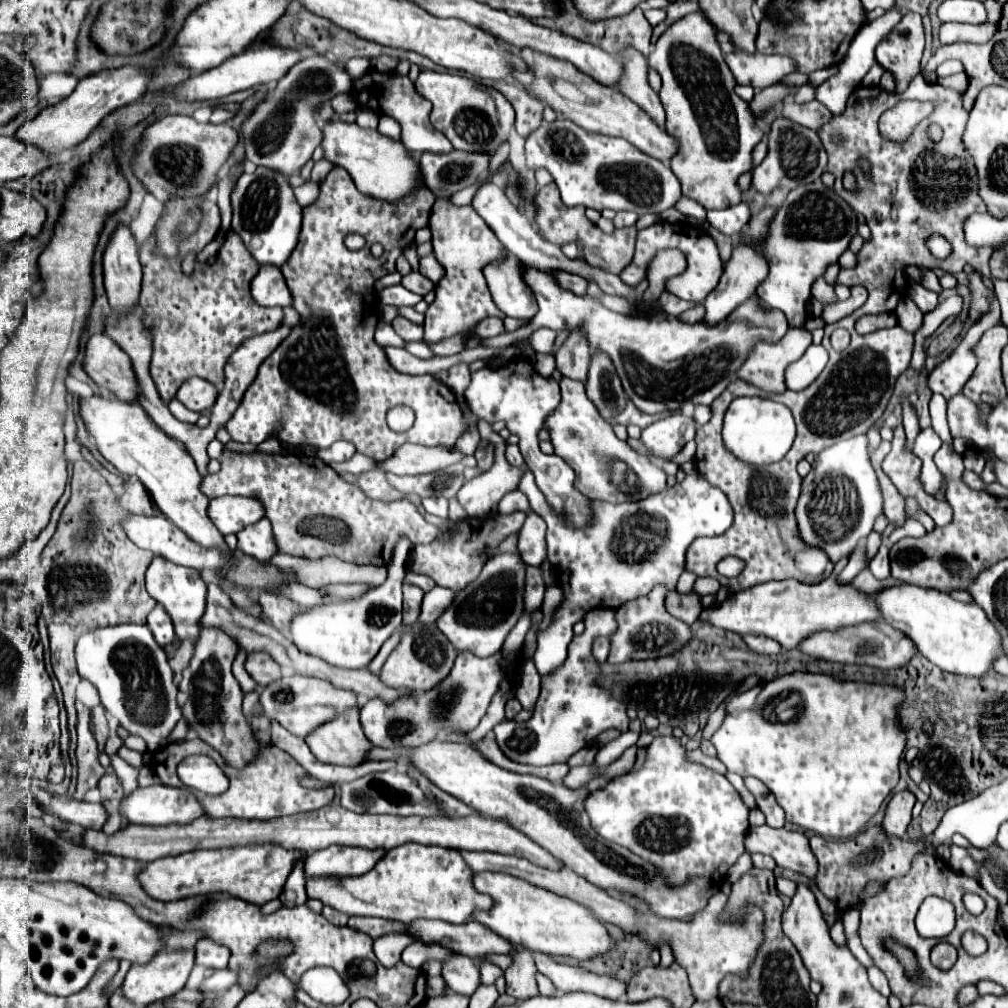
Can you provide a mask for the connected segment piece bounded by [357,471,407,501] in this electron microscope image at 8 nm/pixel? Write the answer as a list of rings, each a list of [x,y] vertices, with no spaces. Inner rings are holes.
[[[367,471],[363,475],[359,475],[357,485],[363,489],[363,493],[371,499],[379,499],[379,501],[395,501],[401,497],[407,497],[403,493],[397,493],[397,489],[393,489],[385,477],[383,471]]]

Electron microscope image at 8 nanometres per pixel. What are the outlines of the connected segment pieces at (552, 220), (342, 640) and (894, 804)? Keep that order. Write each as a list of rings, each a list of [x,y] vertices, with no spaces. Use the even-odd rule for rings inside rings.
[[[549,183],[549,185],[539,189],[537,205],[539,205],[541,211],[537,213],[535,223],[537,223],[539,231],[545,235],[545,239],[555,243],[555,245],[565,245],[569,241],[577,241],[579,239],[583,243],[583,247],[585,247],[585,261],[589,265],[619,275],[625,269],[625,265],[629,265],[629,261],[633,259],[635,237],[637,237],[637,229],[635,227],[625,227],[625,229],[615,229],[613,233],[603,233],[597,225],[593,225],[585,217],[585,207],[581,207],[581,205],[567,207],[561,201],[559,189],[557,189],[555,183]]]
[[[401,537],[401,541],[397,541],[397,549],[393,551],[393,561],[387,565],[388,576],[383,585],[373,587],[359,599],[319,605],[311,613],[307,611],[297,615],[291,621],[293,643],[301,651],[315,655],[329,665],[343,669],[365,669],[379,653],[381,645],[401,627],[401,585],[408,569],[411,541]]]
[[[909,791],[903,793],[895,793],[891,797],[891,801],[887,803],[887,811],[885,811],[885,819],[883,819],[883,827],[889,835],[895,837],[905,837],[907,825],[911,823],[911,811],[915,805],[915,795]]]

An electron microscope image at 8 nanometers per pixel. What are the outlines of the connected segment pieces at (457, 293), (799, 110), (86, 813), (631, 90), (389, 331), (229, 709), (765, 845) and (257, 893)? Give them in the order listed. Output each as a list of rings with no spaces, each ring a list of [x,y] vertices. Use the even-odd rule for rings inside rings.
[[[436,199],[433,213],[429,221],[429,229],[433,233],[433,255],[445,267],[443,279],[435,287],[435,301],[425,311],[423,323],[423,341],[437,343],[441,339],[449,339],[453,335],[473,335],[477,323],[485,317],[501,317],[505,315],[497,309],[487,289],[487,281],[483,277],[483,267],[503,253],[501,241],[495,233],[485,225],[485,221],[477,215],[471,205],[457,207],[448,199]]]
[[[787,101],[783,107],[783,117],[817,131],[821,129],[821,125],[825,125],[825,121],[831,121],[833,115],[819,101],[809,101],[809,103]]]
[[[37,791],[37,795],[43,801],[43,807],[47,813],[53,813],[61,817],[63,821],[71,825],[79,825],[83,829],[97,829],[101,831],[103,825],[109,819],[107,809],[101,803],[83,803],[83,801],[63,801],[61,797],[49,795],[45,791]]]
[[[629,49],[629,53],[621,53],[619,61],[625,65],[625,85],[621,85],[621,93],[645,109],[657,125],[665,127],[663,105],[647,81],[647,59],[641,57],[637,49]]]
[[[379,321],[379,325],[377,325],[377,331],[375,331],[375,341],[381,345],[381,347],[405,347],[405,341],[393,331],[393,327],[391,327],[391,323],[387,323],[387,321]]]
[[[201,629],[201,635],[195,643],[195,655],[181,673],[183,679],[179,683],[179,691],[189,695],[187,703],[183,705],[183,717],[189,721],[189,727],[199,739],[213,745],[229,765],[241,769],[255,757],[261,745],[253,739],[253,731],[243,717],[243,691],[231,673],[231,663],[237,653],[239,647],[233,637],[221,633],[219,629]]]
[[[769,825],[753,827],[747,833],[745,849],[749,853],[771,855],[783,869],[791,869],[809,879],[817,875],[817,861],[809,849],[809,839],[803,833],[773,829]]]
[[[247,845],[231,849],[203,849],[189,851],[177,857],[161,857],[151,863],[143,863],[139,883],[155,901],[179,901],[199,895],[229,895],[241,897],[251,905],[263,905],[271,899],[277,899],[281,887],[287,881],[287,875],[293,869],[293,863],[303,855],[303,851],[289,851],[277,845]]]

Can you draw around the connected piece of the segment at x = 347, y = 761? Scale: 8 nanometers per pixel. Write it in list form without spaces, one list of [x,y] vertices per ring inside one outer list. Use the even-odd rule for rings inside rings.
[[[349,709],[321,727],[317,727],[309,737],[305,737],[311,753],[321,763],[357,767],[365,763],[371,749],[359,725],[359,709]]]

